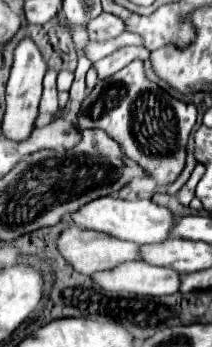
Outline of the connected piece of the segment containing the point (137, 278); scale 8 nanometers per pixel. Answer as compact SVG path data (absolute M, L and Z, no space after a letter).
M138 260L122 262L110 270L102 270L90 276L92 282L100 284L102 290L112 294L146 294L146 296L166 296L178 292L180 274L168 268L152 266Z

